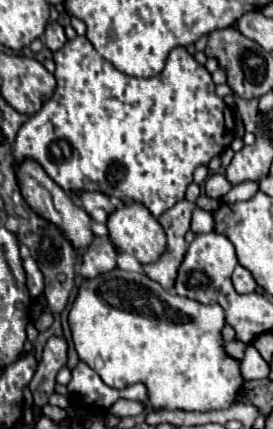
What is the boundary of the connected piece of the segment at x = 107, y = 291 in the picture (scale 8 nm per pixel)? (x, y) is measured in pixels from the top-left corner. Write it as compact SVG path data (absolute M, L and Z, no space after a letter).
M111 270L95 280L83 280L79 296L69 312L73 344L83 362L87 362L101 380L117 390L135 382L143 382L149 390L153 408L165 410L221 410L237 402L243 378L239 374L239 360L223 352L221 328L225 324L223 308L219 304L195 304L171 292L165 292L157 282L141 272Z

